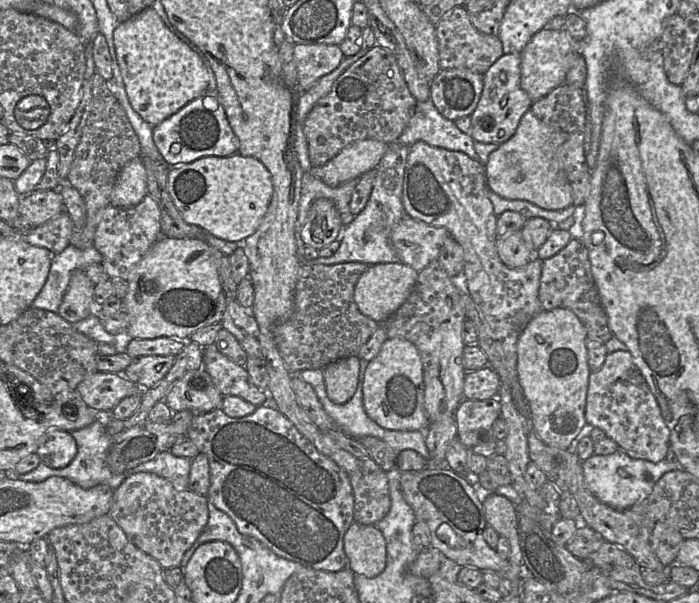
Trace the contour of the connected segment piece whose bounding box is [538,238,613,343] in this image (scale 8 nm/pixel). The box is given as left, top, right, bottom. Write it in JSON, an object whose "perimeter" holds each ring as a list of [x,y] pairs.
{"perimeter":[[[572,238],[557,254],[543,260],[538,297],[543,310],[570,309],[586,328],[587,338],[606,343],[612,338],[607,316],[592,275],[588,250],[581,239]]]}

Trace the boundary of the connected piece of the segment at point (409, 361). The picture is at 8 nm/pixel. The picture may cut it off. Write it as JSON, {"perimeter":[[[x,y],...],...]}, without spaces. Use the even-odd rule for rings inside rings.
{"perimeter":[[[400,337],[385,340],[365,370],[363,406],[366,414],[385,429],[425,431],[428,428],[430,421],[424,409],[423,364],[414,344]]]}

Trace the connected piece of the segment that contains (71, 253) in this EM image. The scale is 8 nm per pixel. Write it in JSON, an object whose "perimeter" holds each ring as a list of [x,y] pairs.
{"perimeter":[[[69,245],[60,253],[53,254],[47,280],[32,307],[57,313],[73,272],[85,270],[95,263],[102,263],[102,255],[93,246],[79,249]]]}

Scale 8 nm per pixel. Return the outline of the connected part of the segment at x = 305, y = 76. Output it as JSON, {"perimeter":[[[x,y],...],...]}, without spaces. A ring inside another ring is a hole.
{"perimeter":[[[295,44],[294,61],[302,92],[310,89],[324,75],[338,67],[344,58],[336,44]]]}

